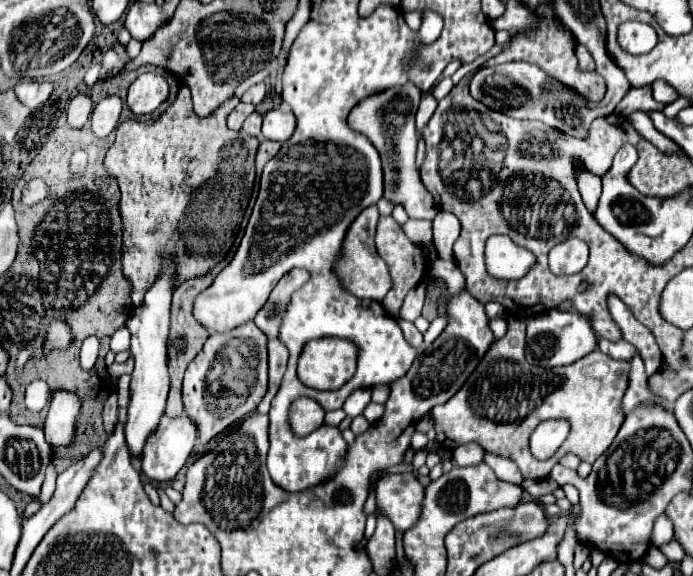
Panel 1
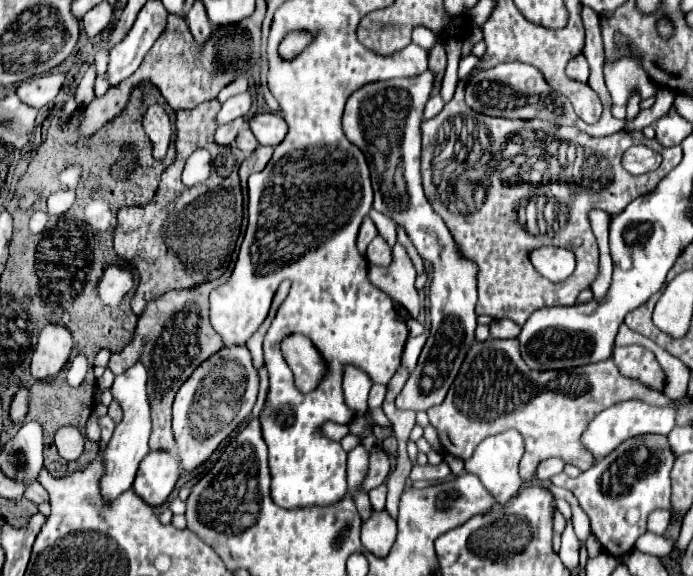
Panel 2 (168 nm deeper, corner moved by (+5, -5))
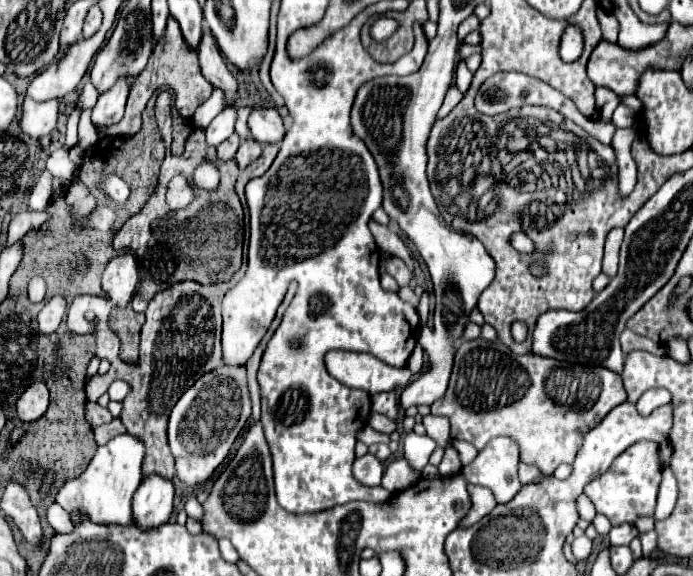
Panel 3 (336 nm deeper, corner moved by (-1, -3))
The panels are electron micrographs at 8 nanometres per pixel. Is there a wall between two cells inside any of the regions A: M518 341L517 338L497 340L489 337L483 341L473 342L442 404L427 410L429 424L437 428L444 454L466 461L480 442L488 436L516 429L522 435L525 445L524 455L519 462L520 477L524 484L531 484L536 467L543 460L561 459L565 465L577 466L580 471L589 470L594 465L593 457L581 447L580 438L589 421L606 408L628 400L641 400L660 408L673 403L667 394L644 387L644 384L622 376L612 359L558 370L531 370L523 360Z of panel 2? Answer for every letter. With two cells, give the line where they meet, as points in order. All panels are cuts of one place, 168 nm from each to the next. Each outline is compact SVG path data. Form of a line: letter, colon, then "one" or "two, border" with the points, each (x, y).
A: one

